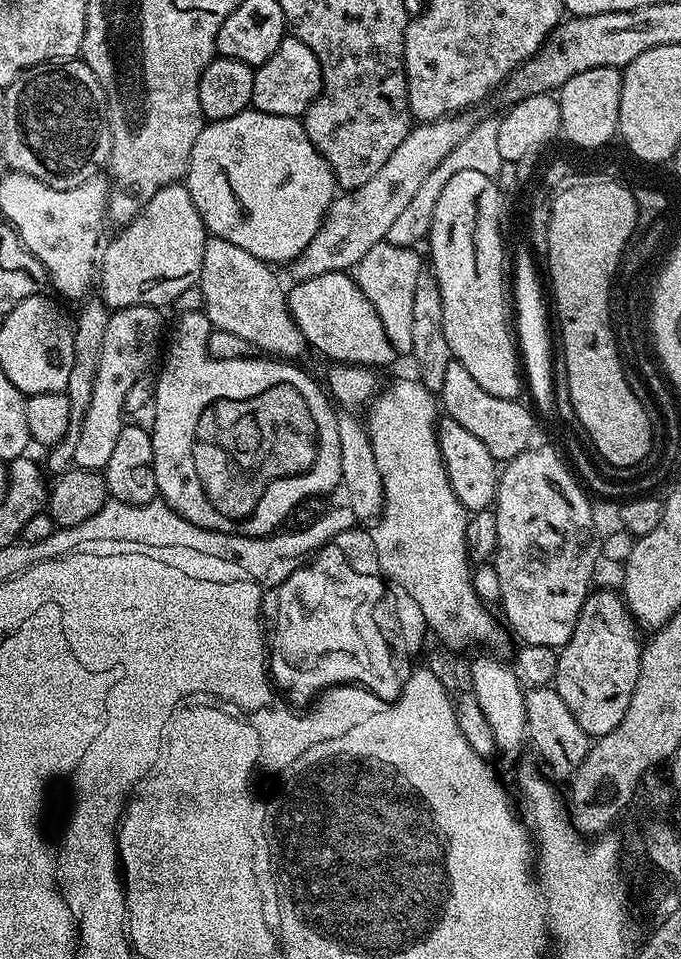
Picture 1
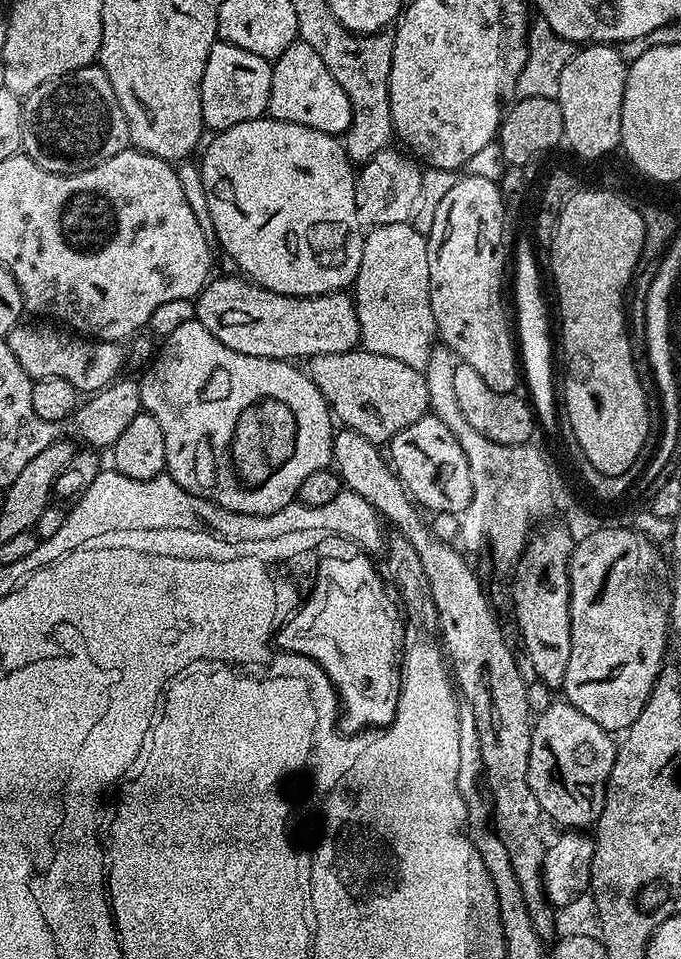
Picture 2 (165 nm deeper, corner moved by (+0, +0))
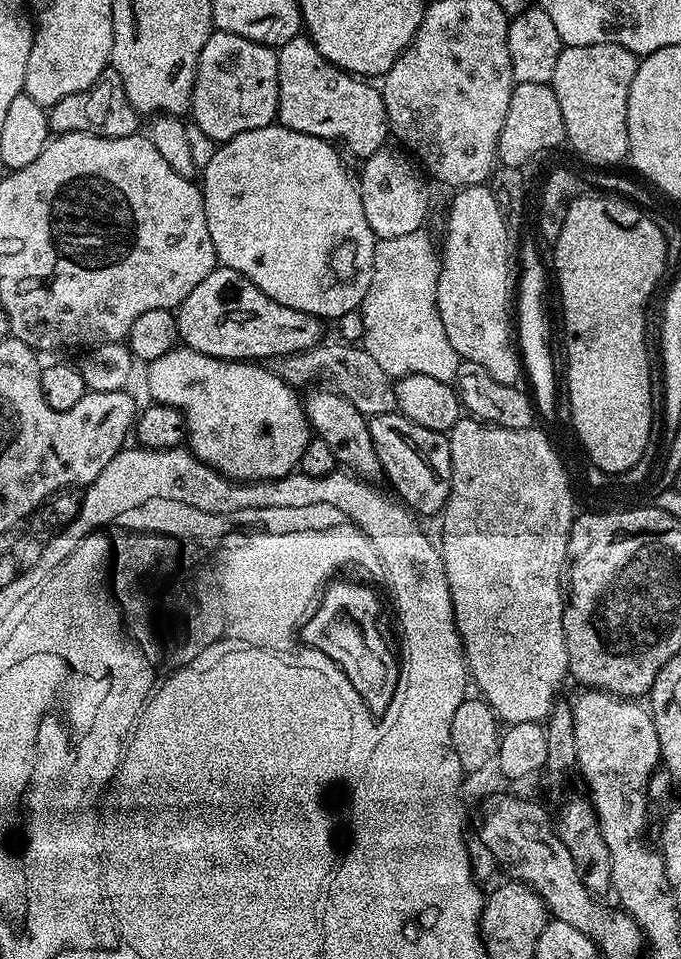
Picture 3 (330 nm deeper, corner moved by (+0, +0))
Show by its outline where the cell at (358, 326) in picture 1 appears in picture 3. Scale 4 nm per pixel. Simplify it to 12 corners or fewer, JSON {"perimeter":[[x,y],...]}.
{"perimeter":[[218,266],[175,309],[183,347],[264,362],[321,343],[319,316]]}

